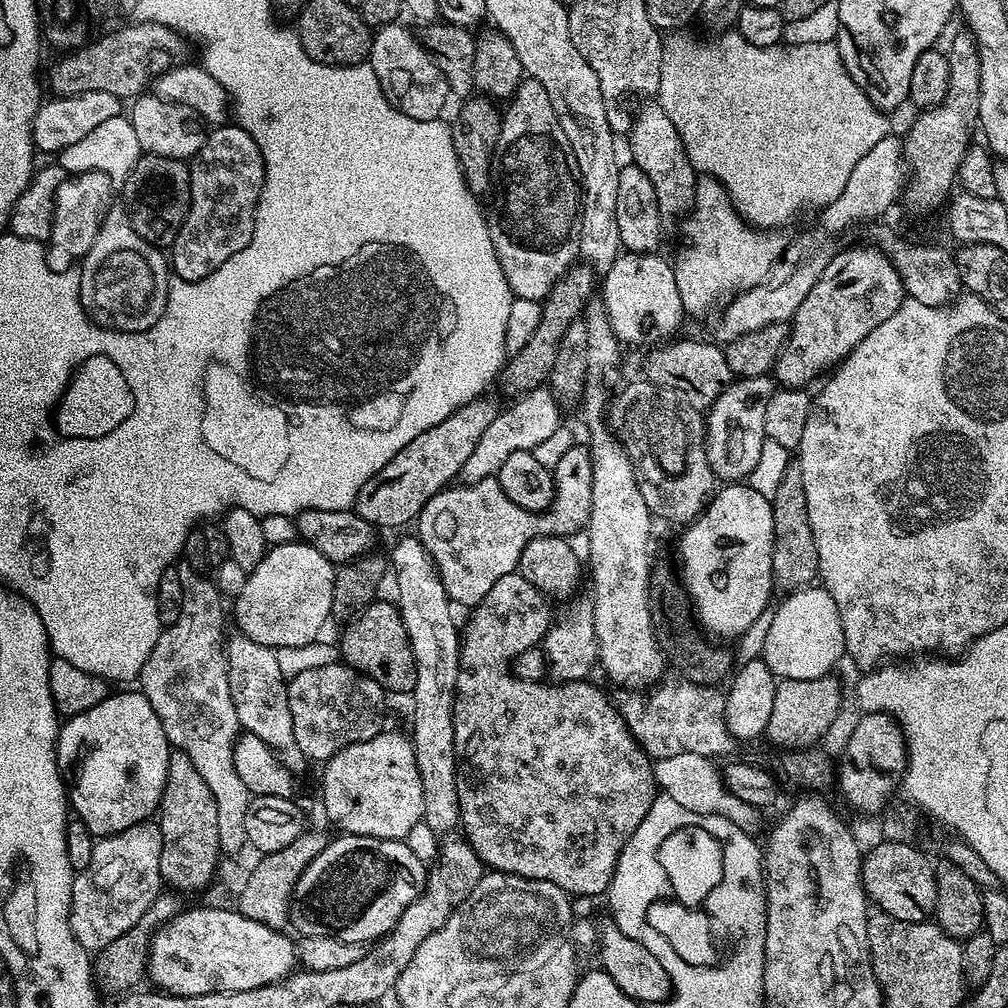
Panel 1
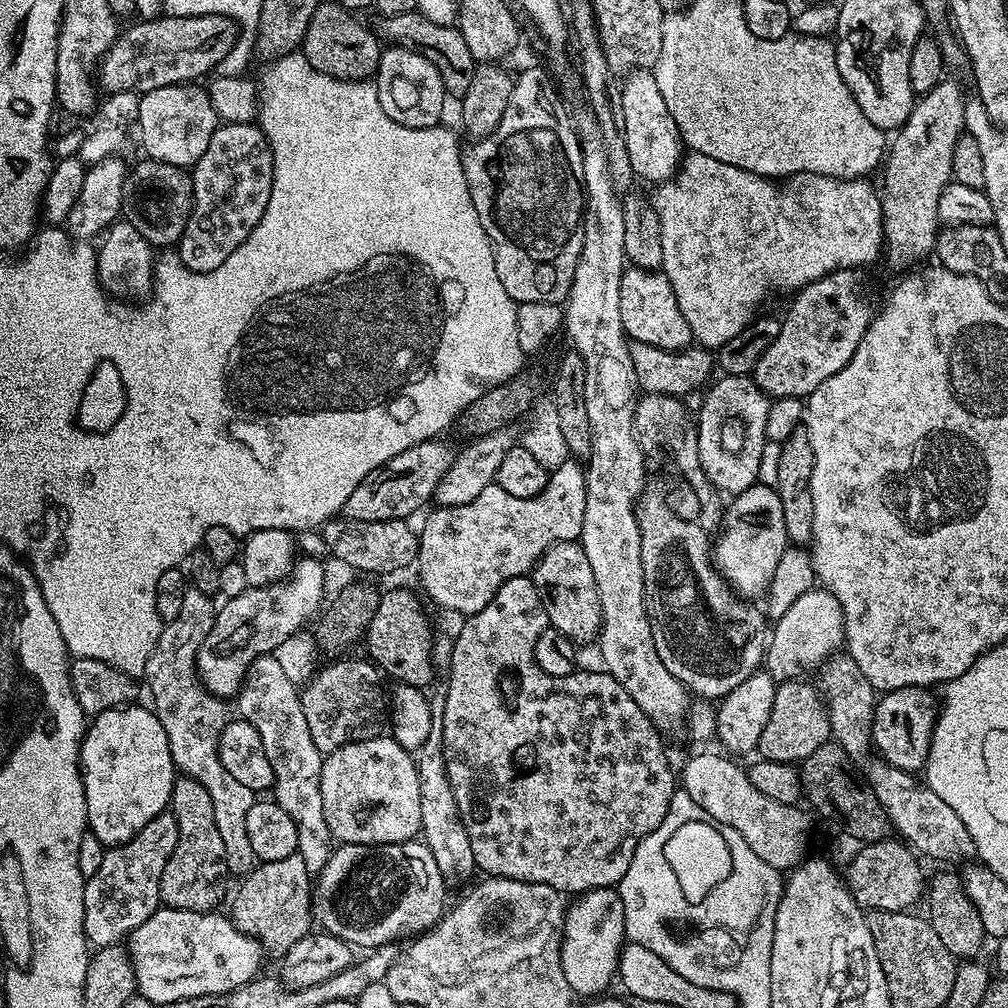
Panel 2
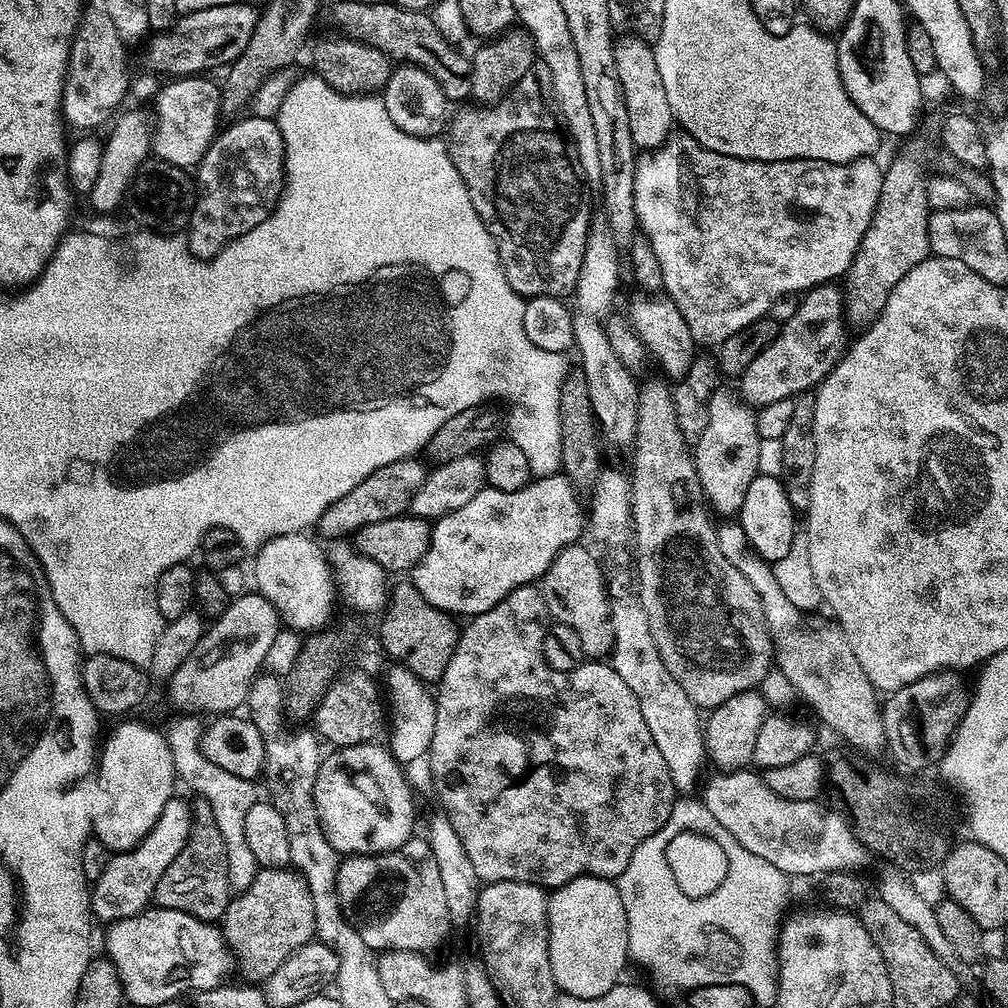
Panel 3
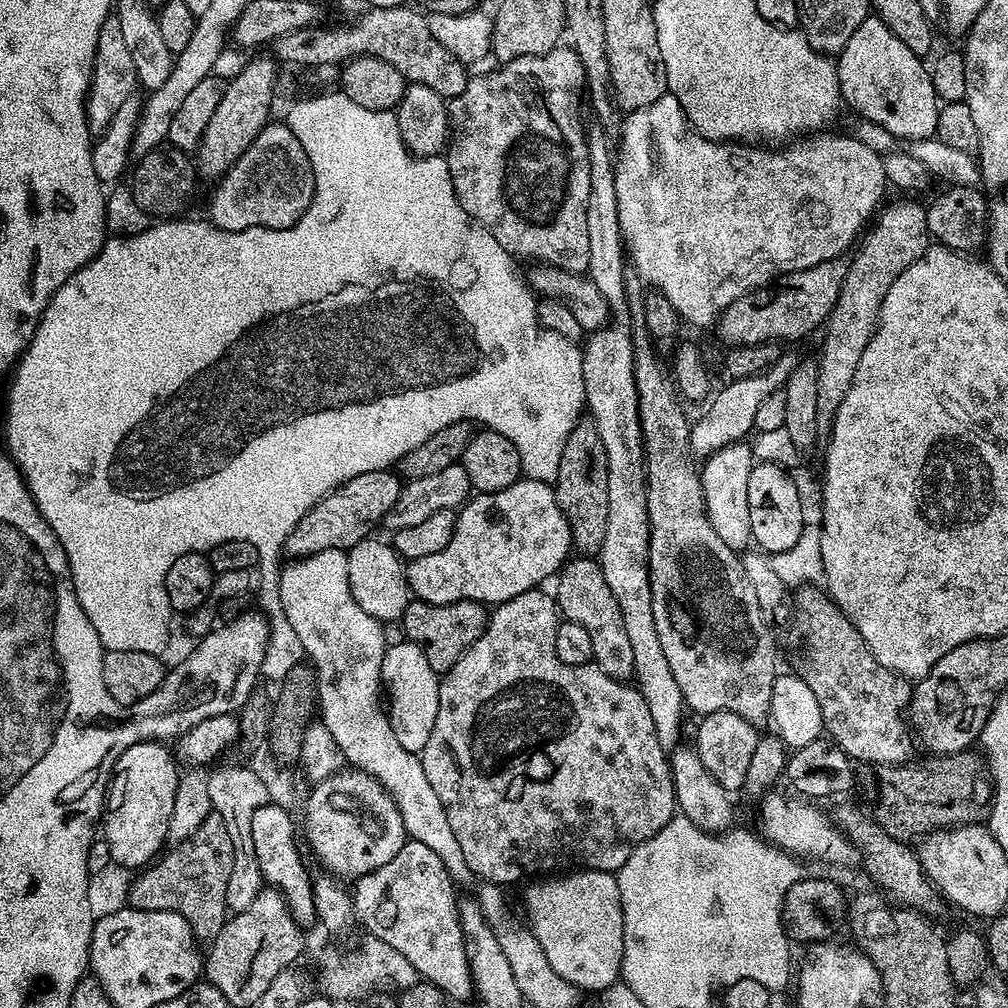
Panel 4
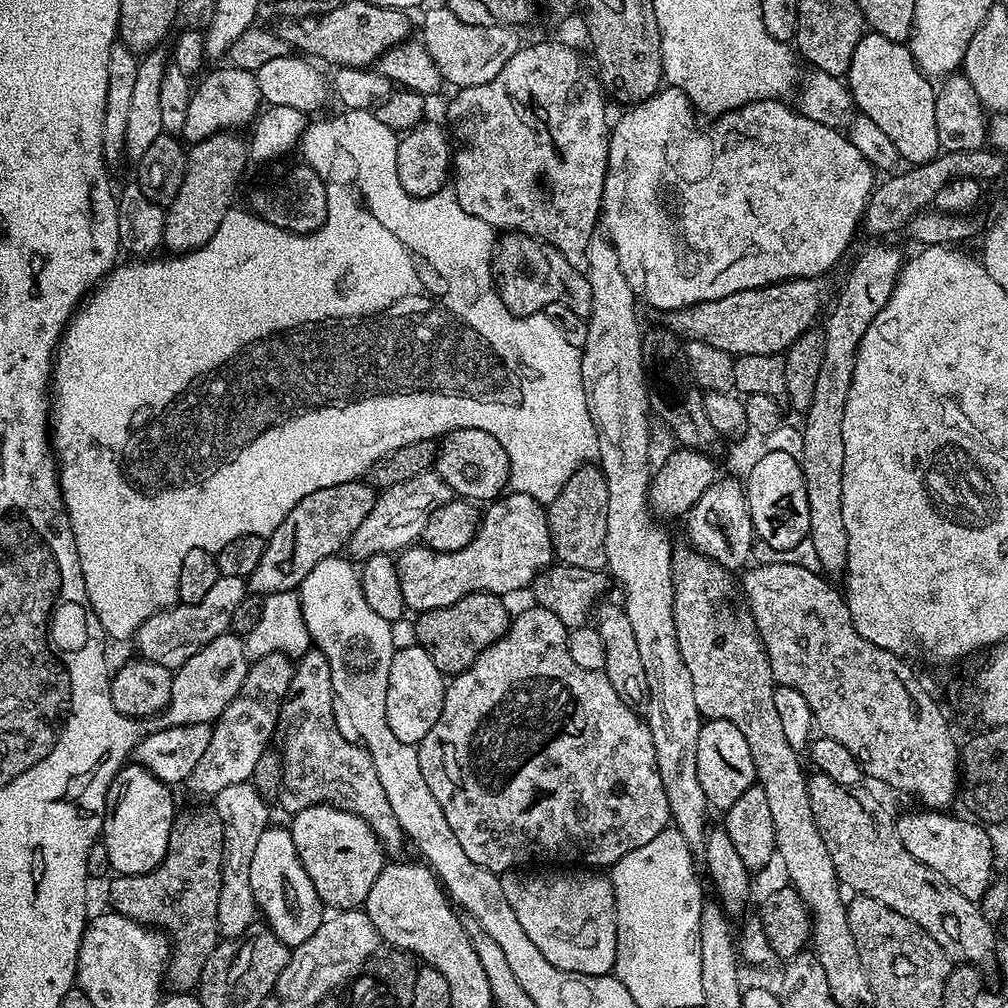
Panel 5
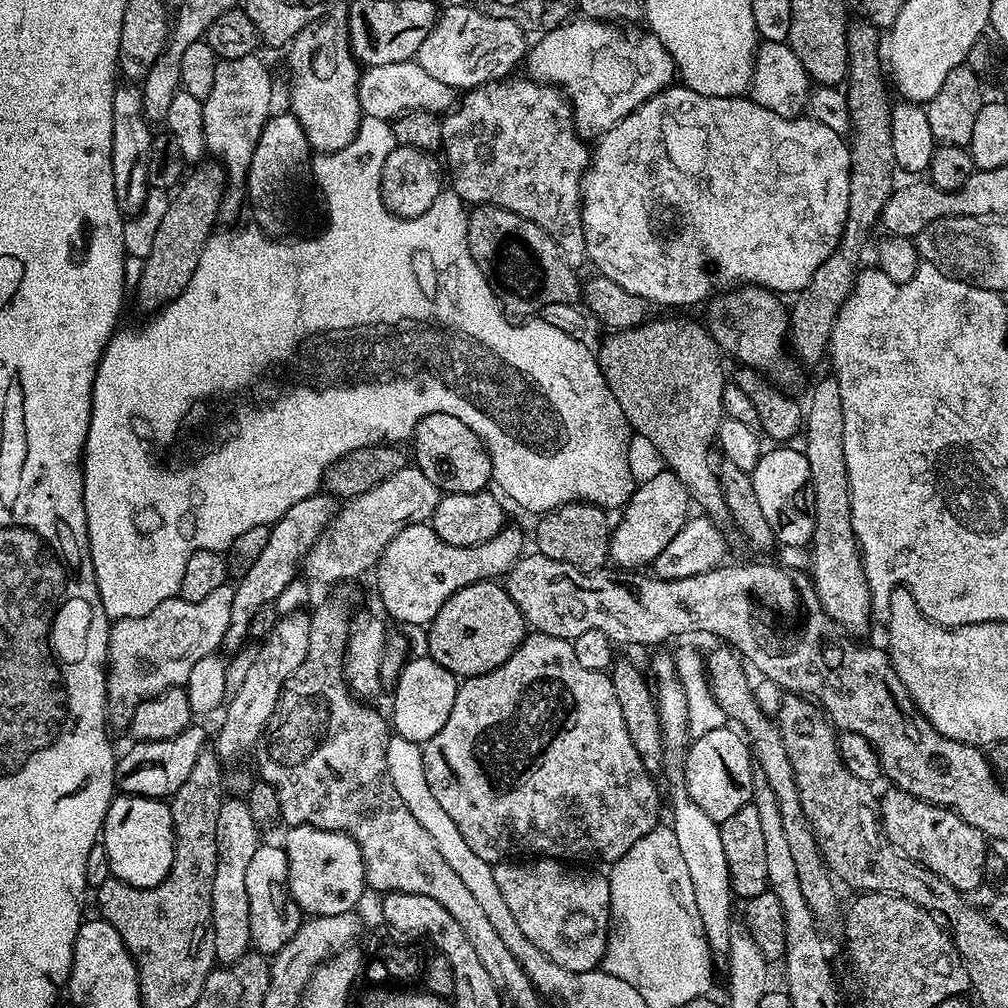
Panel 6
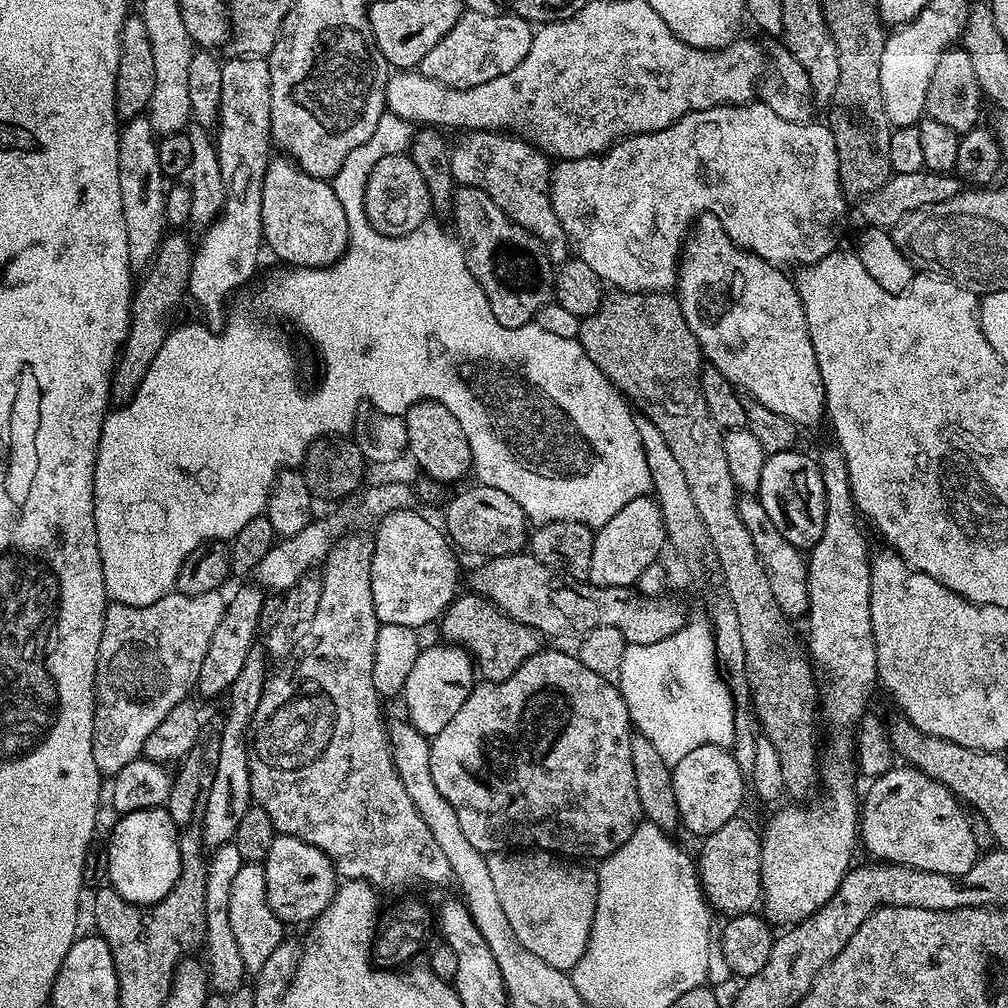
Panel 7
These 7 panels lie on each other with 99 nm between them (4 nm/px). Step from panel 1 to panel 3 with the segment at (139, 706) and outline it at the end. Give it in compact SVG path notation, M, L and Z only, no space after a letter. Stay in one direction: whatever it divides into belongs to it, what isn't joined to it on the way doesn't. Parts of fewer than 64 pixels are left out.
M120 724L113 730L108 742L103 743L98 754L98 773L100 772L100 784L98 783L98 799L92 814L91 835L106 846L109 853L129 852L134 846L150 834L154 822L162 814L166 802L174 794L172 788L178 784L178 777L174 770L174 758L170 754L167 735L148 724Z

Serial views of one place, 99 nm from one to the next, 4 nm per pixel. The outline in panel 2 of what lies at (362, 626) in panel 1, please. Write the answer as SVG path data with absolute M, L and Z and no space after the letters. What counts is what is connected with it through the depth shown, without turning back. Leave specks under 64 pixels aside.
M404 588L385 591L378 602L378 610L365 628L362 644L368 647L367 659L380 669L385 677L393 676L396 684L408 684L427 689L432 680L434 637L428 633L428 620L412 592Z

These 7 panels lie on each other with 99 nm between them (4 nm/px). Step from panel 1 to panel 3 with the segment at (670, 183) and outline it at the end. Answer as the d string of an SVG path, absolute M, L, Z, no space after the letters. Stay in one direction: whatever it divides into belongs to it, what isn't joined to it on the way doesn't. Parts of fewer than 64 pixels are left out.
M624 34L614 44L614 62L618 66L618 82L626 102L626 115L630 117L630 130L637 149L659 148L674 128L670 102L666 99L666 86L658 74L658 62L653 45L635 34Z

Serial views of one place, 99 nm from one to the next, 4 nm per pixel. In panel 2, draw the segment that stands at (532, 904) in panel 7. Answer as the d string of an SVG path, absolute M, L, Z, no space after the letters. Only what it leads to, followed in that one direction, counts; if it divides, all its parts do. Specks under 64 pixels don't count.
M595 888L577 895L564 914L564 937L560 943L562 974L577 997L596 998L614 984L620 951L626 944L624 911L616 888Z

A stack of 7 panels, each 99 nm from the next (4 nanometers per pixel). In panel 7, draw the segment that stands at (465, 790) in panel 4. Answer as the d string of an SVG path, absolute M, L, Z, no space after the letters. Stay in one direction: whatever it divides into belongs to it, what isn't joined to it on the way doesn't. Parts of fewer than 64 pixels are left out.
M545 647L510 674L502 682L480 682L475 685L466 702L458 709L458 714L443 727L442 731L430 740L430 778L434 778L434 786L450 806L454 806L454 814L458 814L458 822L462 825L462 834L470 841L474 850L485 854L490 852L506 852L509 850L539 850L550 852L561 858L579 858L584 862L605 860L634 830L642 823L644 811L638 802L638 786L634 786L634 762L630 758L630 742L634 735L634 725L628 714L628 707L619 687L609 677L594 674L582 666L580 659L571 651L559 652L556 648Z

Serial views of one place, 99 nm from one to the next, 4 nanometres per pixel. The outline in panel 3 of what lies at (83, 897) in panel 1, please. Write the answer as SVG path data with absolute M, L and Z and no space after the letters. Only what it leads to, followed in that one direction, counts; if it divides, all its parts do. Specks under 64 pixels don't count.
M173 794L166 802L158 822L154 822L150 834L146 834L146 838L142 838L142 842L129 852L117 852L109 859L106 870L102 870L90 888L92 911L97 921L111 922L136 916L149 907L156 894L158 878L162 878L162 874L166 874L166 866L170 866L170 862L182 854L192 833L193 819L193 805Z

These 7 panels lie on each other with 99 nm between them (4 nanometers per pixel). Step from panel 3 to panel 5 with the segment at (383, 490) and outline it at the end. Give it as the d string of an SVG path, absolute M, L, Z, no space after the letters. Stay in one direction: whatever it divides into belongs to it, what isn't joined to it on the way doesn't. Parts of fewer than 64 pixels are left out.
M359 479L350 480L347 484L326 486L322 490L314 490L314 494L306 494L306 498L302 498L302 502L298 502L298 506L294 506L294 510L290 510L290 514L286 514L286 518L282 518L279 526L263 541L254 570L246 577L247 591L265 597L275 592L299 589L306 574L310 574L310 570L314 570L320 560L337 555L347 545L354 530L358 530L358 526L362 524L362 518L366 518L366 514L374 506L377 495L377 489L371 483L361 482Z

